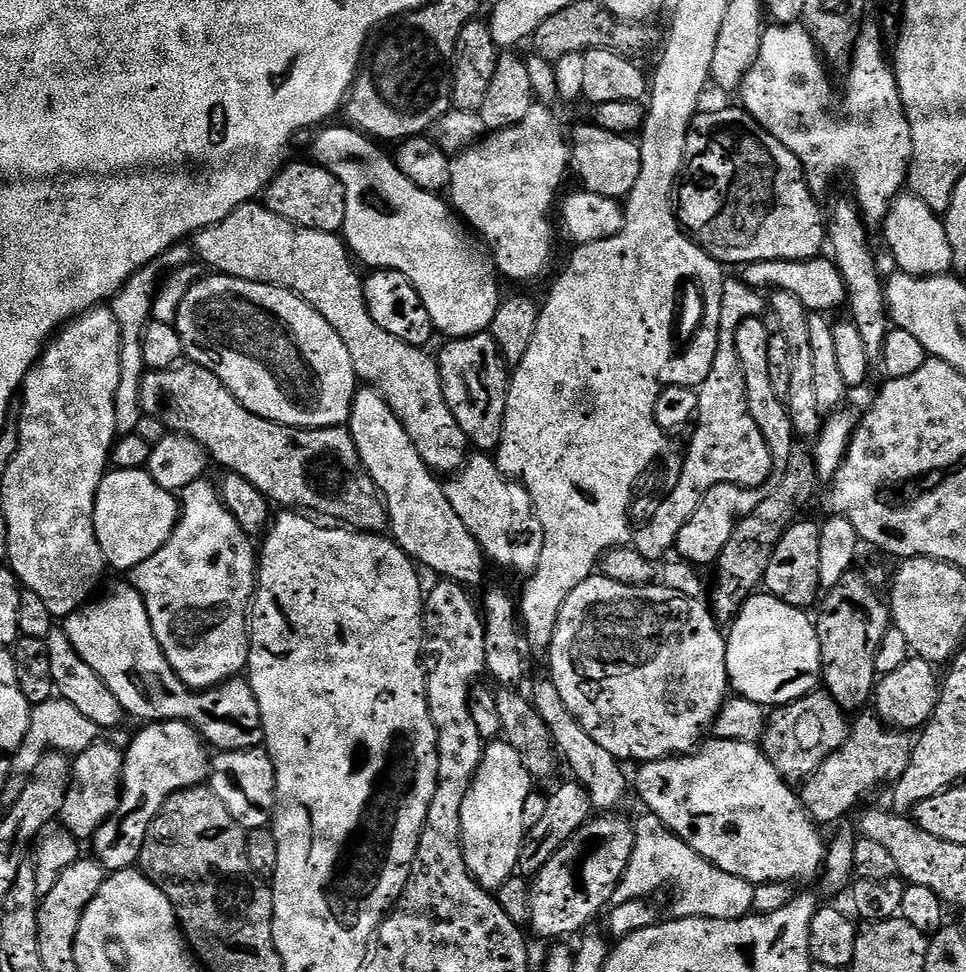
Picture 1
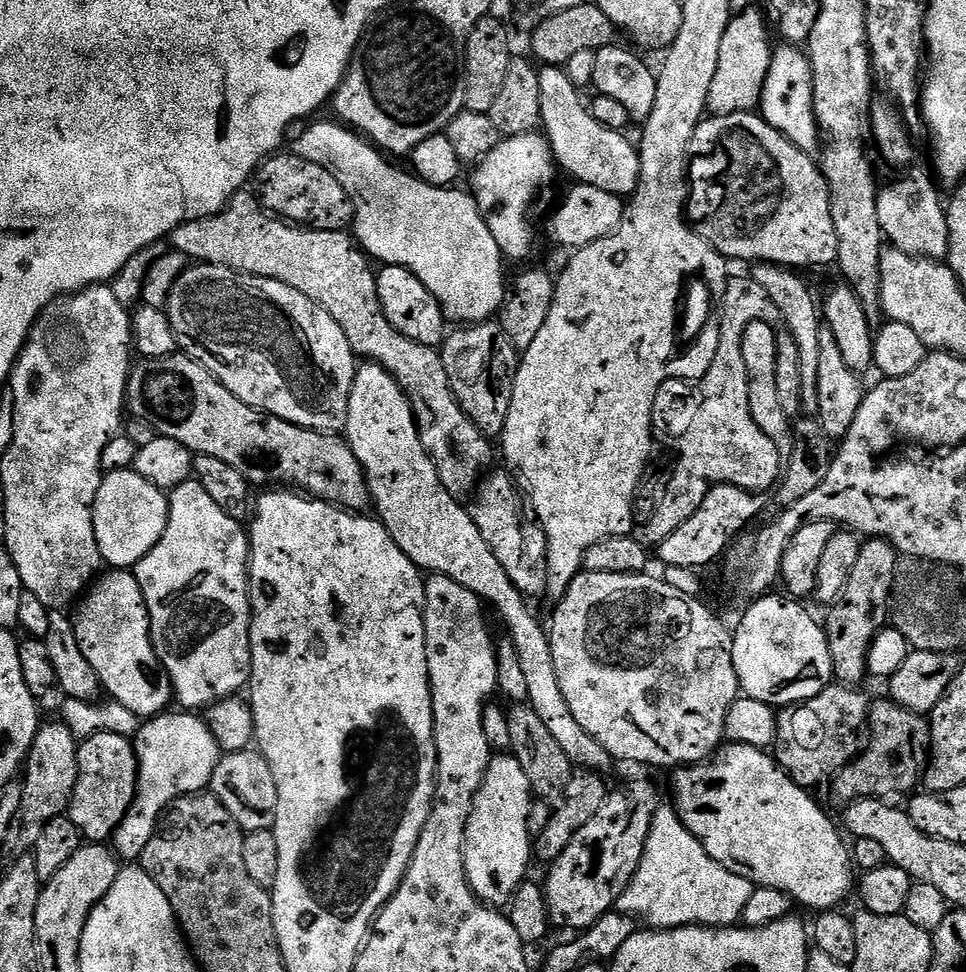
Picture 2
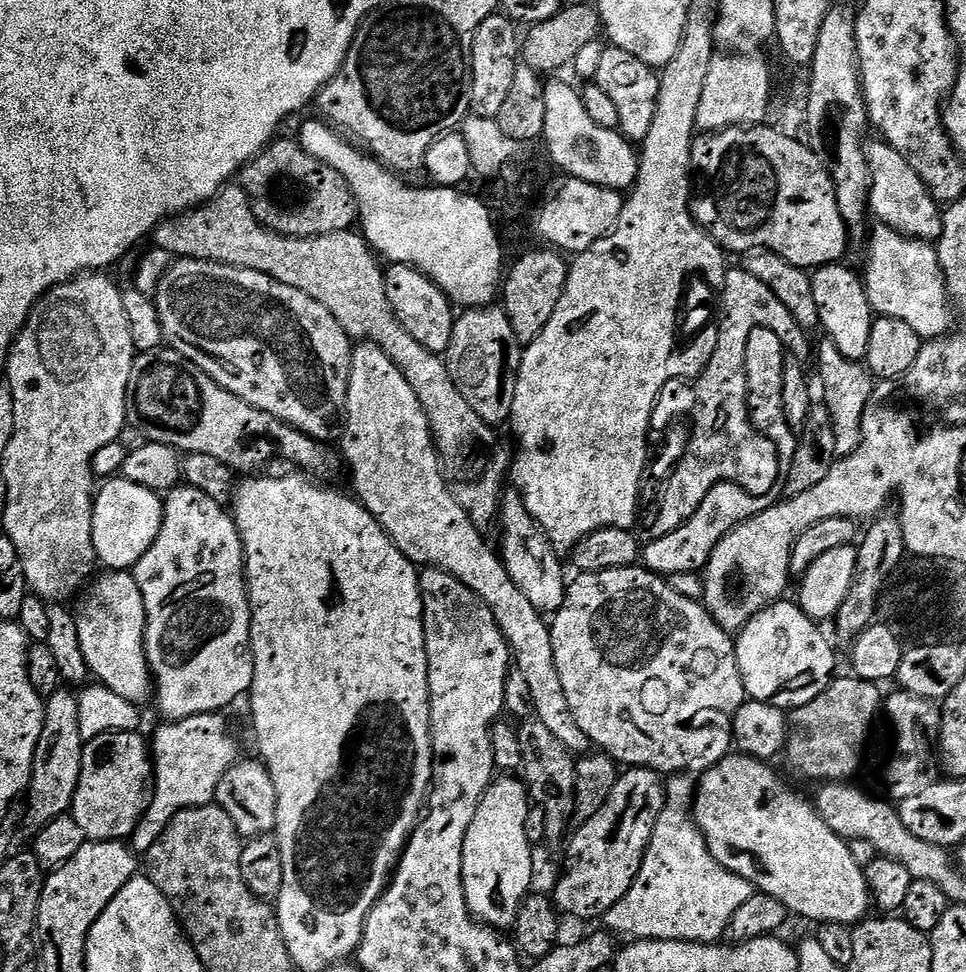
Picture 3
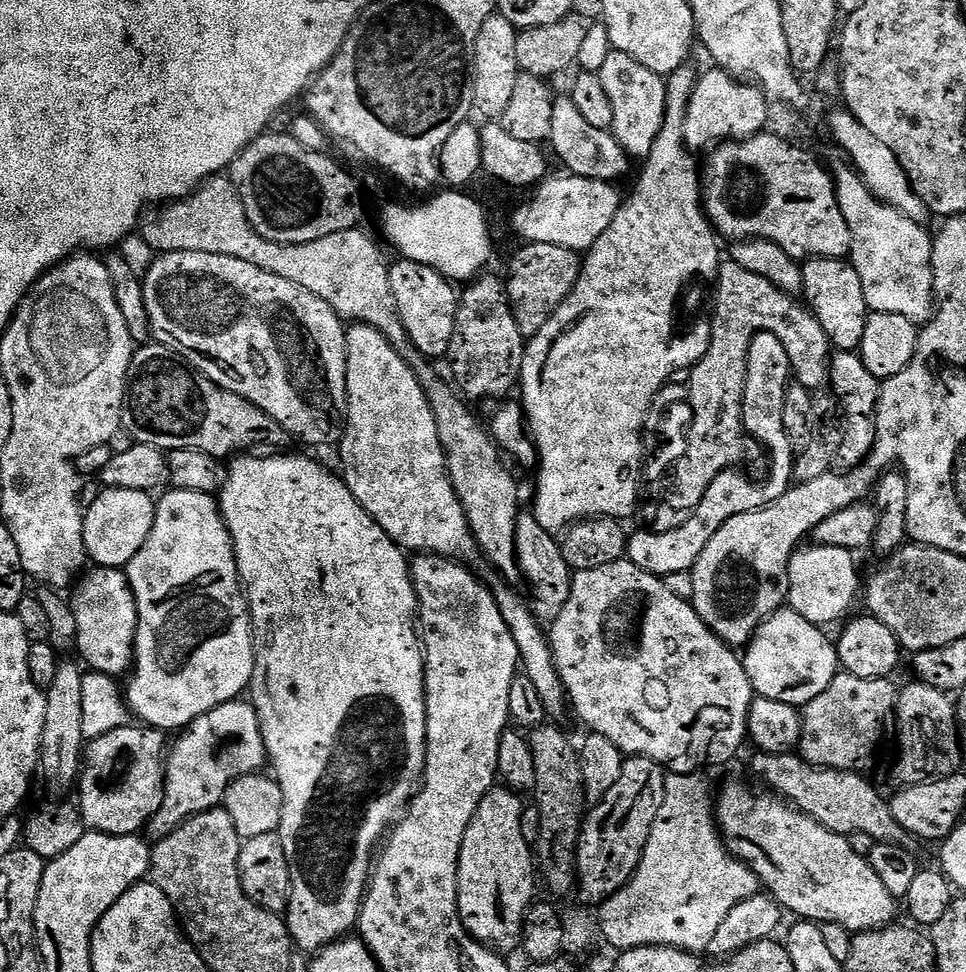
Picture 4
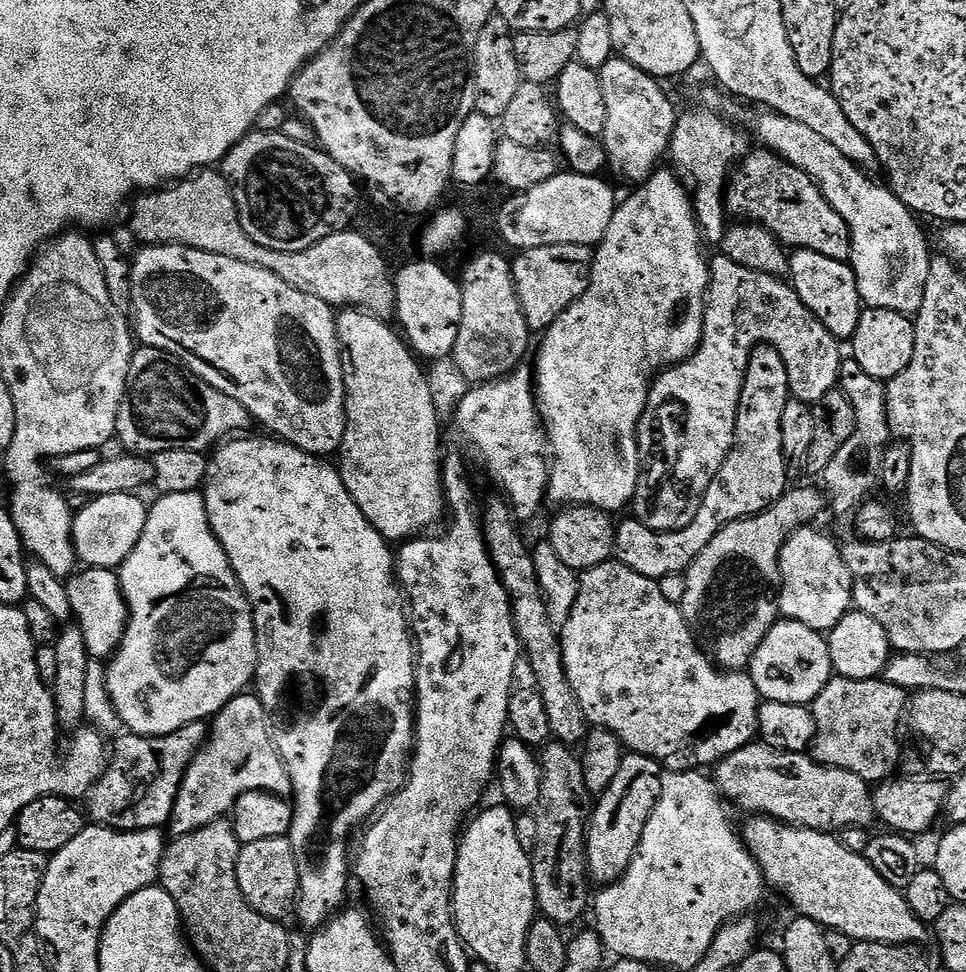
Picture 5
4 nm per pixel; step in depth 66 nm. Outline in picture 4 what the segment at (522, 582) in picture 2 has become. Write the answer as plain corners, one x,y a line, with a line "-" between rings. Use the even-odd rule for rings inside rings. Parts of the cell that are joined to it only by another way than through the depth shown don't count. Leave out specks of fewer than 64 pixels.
524,510
516,519
516,553
520,559
523,579
526,584
528,580
529,586
532,587
531,599
534,601
531,605
532,615
541,625
550,626
558,618
558,614
562,614
562,606
566,606
570,598
574,575
573,570
568,567
566,558
563,557
561,541
553,533
542,530
542,526
538,526
531,511

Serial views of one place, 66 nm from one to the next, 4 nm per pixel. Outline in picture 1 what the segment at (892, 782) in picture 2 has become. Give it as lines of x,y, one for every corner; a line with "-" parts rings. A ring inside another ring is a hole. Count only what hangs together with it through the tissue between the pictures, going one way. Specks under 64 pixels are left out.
875,714
864,715
855,717
854,731
849,735
848,741
830,758
826,758
811,778
803,781
804,809
817,825
825,826
824,824
842,819
863,796
870,795
887,780
900,780
912,762
914,740
913,737
908,737
911,735
907,731
885,724

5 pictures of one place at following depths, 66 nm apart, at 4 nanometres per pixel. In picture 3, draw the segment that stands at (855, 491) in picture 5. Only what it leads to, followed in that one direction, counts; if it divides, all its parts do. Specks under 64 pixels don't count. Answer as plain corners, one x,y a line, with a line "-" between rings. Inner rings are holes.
826,338
821,339
820,353
815,353
814,361
820,367
820,392
822,403
832,419
834,438
836,439
837,457
843,458
851,454
860,444
862,418
866,406
872,397
874,377
863,363
842,358
838,354
838,346
834,346

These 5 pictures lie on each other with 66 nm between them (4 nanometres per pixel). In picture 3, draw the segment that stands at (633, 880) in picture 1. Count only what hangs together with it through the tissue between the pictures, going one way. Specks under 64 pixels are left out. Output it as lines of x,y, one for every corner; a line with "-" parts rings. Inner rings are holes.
688,774
667,777
664,808
652,831
638,878
634,878
630,890
626,890
620,901
602,917
603,923
608,923
605,924
607,931
617,937
632,936
628,938
633,941
689,940
699,944
715,944
725,935
735,911
754,893
752,883
723,868
710,854
708,843
704,841
704,835
696,827
689,811
696,795
696,785
697,781

